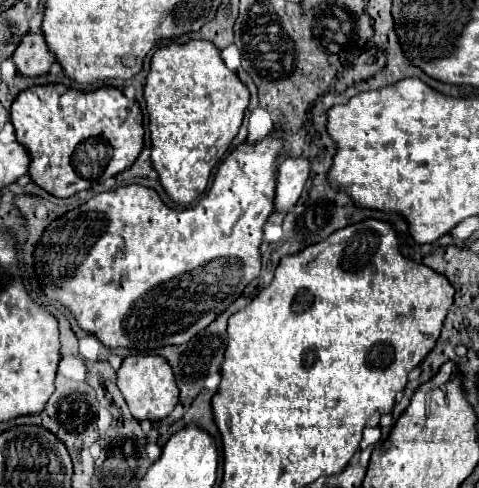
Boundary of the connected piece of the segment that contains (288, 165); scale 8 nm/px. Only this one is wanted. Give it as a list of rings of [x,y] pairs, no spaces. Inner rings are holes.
[[[286,158],[278,166],[276,174],[276,212],[288,212],[302,194],[302,188],[310,174],[310,162],[306,158]]]

